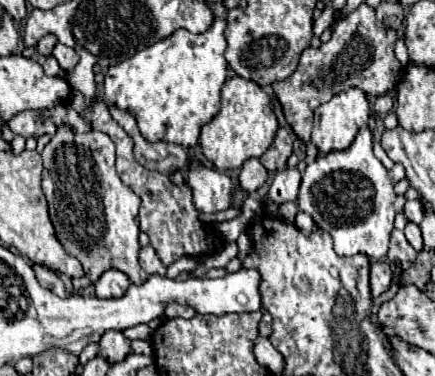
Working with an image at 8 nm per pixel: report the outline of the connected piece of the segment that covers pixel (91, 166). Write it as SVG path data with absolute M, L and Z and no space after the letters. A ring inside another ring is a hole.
M62 125L58 127L56 135L50 139L50 143L42 151L44 159L44 173L42 173L42 189L48 201L50 209L50 219L56 227L56 235L66 247L66 251L74 257L84 267L86 277L74 279L74 287L82 289L98 281L98 277L106 269L120 269L130 277L132 283L142 283L142 267L138 265L138 213L141 200L126 187L116 169L114 169L114 141L102 133L102 131L86 131L86 133L76 133L70 127Z

